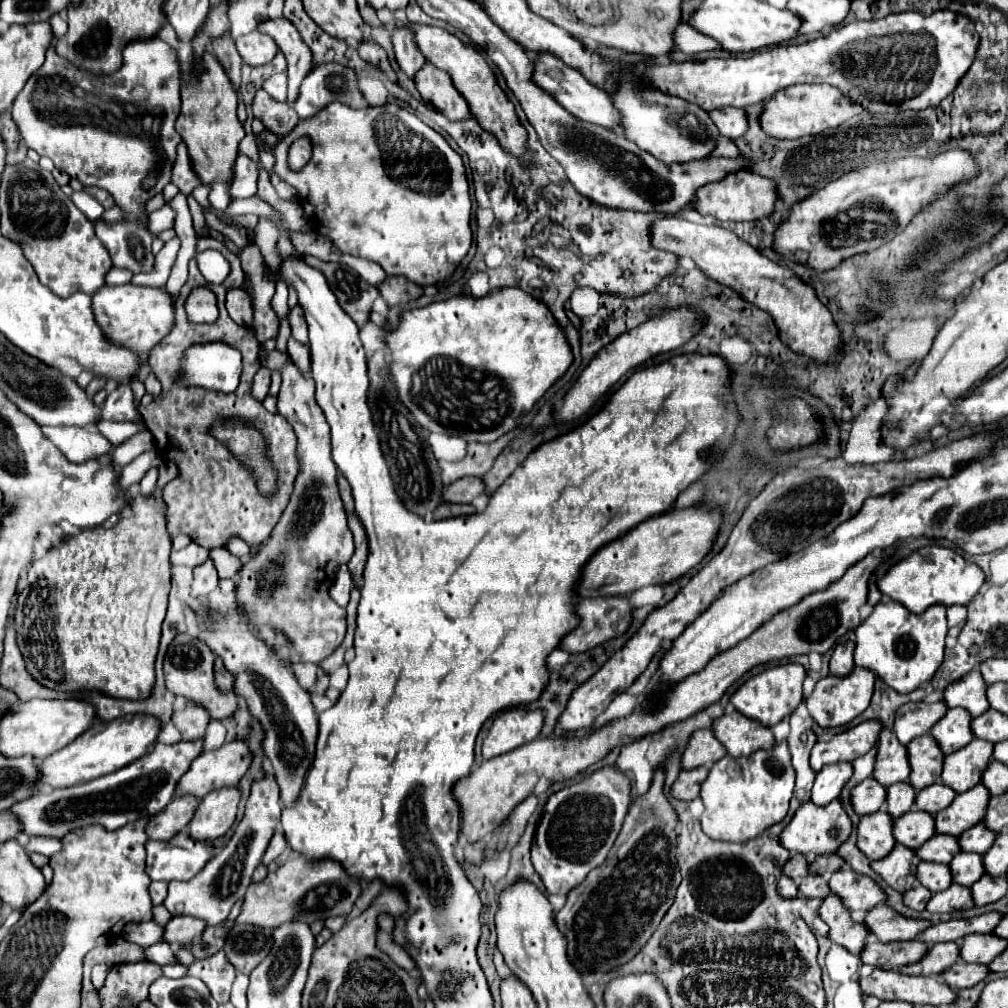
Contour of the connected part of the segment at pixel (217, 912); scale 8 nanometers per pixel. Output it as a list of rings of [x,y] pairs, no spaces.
[[[265,772],[263,778],[259,778],[251,784],[251,794],[245,804],[245,814],[243,814],[241,822],[237,824],[229,842],[219,850],[217,856],[213,856],[209,860],[209,866],[205,866],[205,870],[201,870],[201,874],[197,874],[197,878],[191,878],[185,884],[175,884],[175,882],[169,884],[169,894],[163,902],[165,908],[173,916],[189,914],[189,916],[203,918],[209,924],[223,922],[229,916],[233,904],[245,894],[247,886],[251,884],[251,874],[259,866],[259,862],[267,850],[267,844],[269,844],[275,828],[279,826],[279,820],[281,820],[279,786],[277,786],[275,778],[269,772]]]

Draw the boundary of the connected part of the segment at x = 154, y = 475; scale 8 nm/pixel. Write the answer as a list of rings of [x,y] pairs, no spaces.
[[[151,468],[145,478],[139,482],[139,488],[141,488],[141,494],[143,496],[153,496],[155,490],[157,490],[157,478],[159,478],[159,472],[157,468]]]

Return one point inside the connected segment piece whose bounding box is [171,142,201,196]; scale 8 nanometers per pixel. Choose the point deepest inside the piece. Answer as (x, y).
(184, 178)

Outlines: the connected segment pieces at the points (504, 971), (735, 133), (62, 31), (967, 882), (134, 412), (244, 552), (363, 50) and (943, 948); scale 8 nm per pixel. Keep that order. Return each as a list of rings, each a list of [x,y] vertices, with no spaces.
[[[496,948],[493,954],[493,963],[500,979],[505,979],[511,975],[509,967],[505,964],[503,955]]]
[[[725,108],[725,110],[713,110],[709,112],[713,122],[717,124],[721,136],[737,140],[749,130],[749,118],[743,108]]]
[[[61,12],[57,14],[53,20],[51,20],[51,28],[53,28],[53,36],[55,38],[61,38],[67,34],[67,14]]]
[[[961,852],[953,858],[949,868],[953,874],[953,882],[961,886],[973,886],[973,882],[977,882],[985,874],[985,866],[981,864],[981,854]]]
[[[129,384],[117,386],[105,400],[103,404],[103,418],[105,420],[115,420],[115,422],[129,422],[129,420],[139,420],[139,410],[137,402],[133,396],[133,390]]]
[[[231,538],[231,540],[227,540],[227,546],[225,546],[231,554],[235,554],[235,556],[239,556],[243,562],[245,562],[245,558],[249,558],[249,546],[247,546],[247,542],[243,542],[243,540],[237,540],[237,538]]]
[[[365,40],[365,42],[361,42],[359,44],[359,56],[365,60],[365,62],[369,62],[369,64],[381,64],[381,62],[387,62],[385,58],[385,50],[379,46],[379,44],[375,44],[375,42],[369,42],[369,40]]]
[[[955,942],[933,944],[921,962],[901,968],[901,972],[913,976],[941,976],[957,960],[959,960],[959,946]]]

